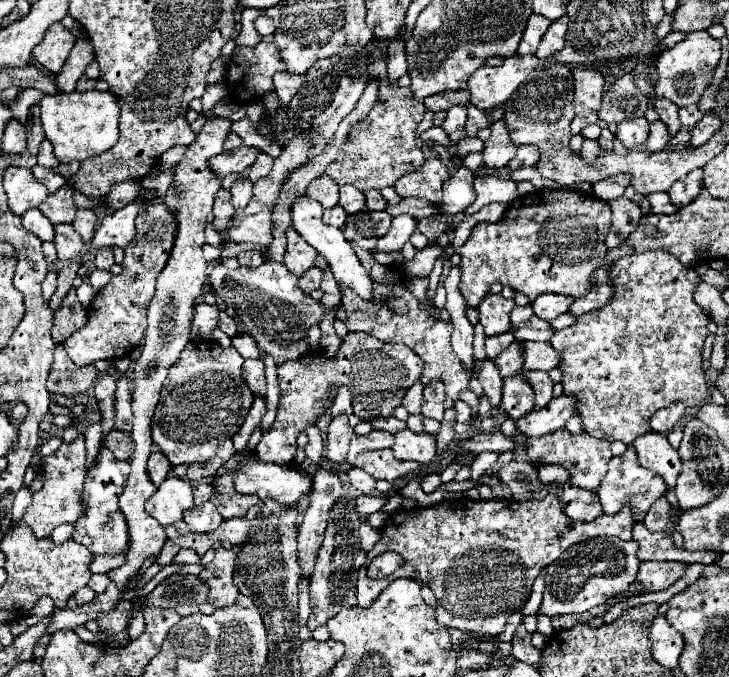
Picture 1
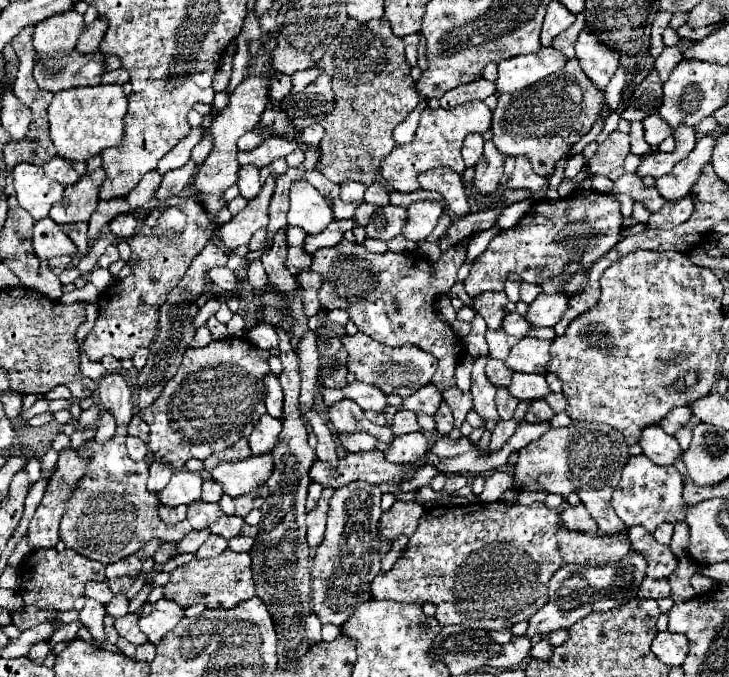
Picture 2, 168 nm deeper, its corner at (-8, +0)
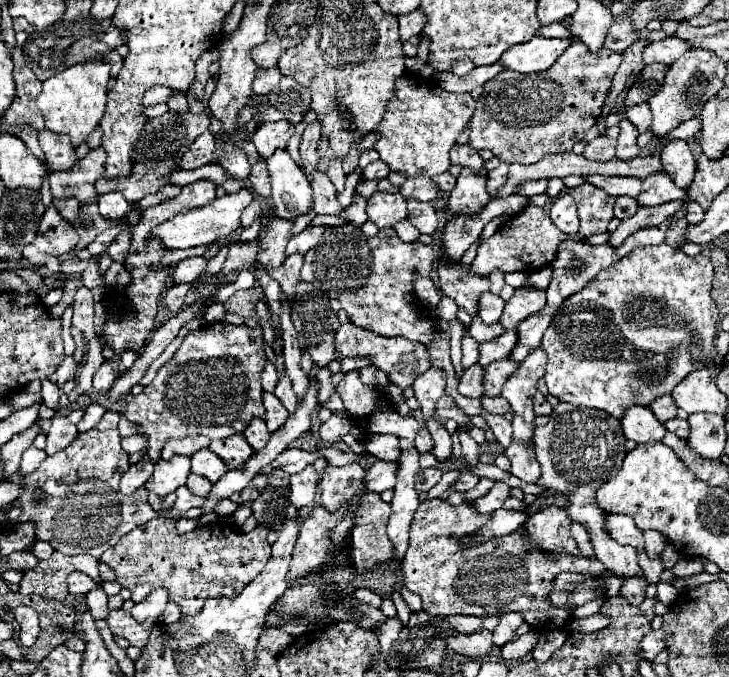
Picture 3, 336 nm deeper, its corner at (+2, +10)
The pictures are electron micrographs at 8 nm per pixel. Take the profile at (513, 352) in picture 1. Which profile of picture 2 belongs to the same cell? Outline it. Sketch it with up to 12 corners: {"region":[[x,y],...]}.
{"region":[[490,358],[484,372],[496,388],[510,384],[512,372]]}

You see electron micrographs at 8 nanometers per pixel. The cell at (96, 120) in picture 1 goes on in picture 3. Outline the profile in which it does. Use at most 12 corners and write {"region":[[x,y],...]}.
{"region":[[110,64],[70,66],[42,84],[46,128],[86,142],[104,116]]}

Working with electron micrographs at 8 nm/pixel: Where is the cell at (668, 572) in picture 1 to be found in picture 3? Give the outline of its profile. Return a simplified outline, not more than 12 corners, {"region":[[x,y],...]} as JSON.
{"region":[[628,578],[620,590],[632,604],[646,596],[646,578]]}

